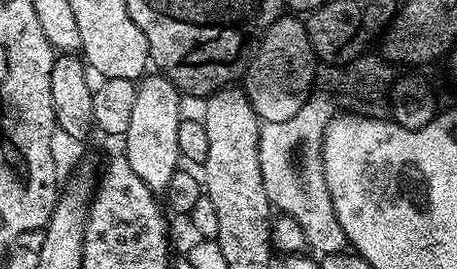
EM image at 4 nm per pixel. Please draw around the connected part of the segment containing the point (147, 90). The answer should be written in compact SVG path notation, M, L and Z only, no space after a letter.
M158 72L148 73L138 83L138 87L137 104L133 104L133 113L125 135L125 157L129 168L133 168L137 176L141 176L141 180L151 189L152 194L159 196L166 191L169 180L173 180L173 172L181 166L177 148L177 130L181 121L181 91L165 75Z

